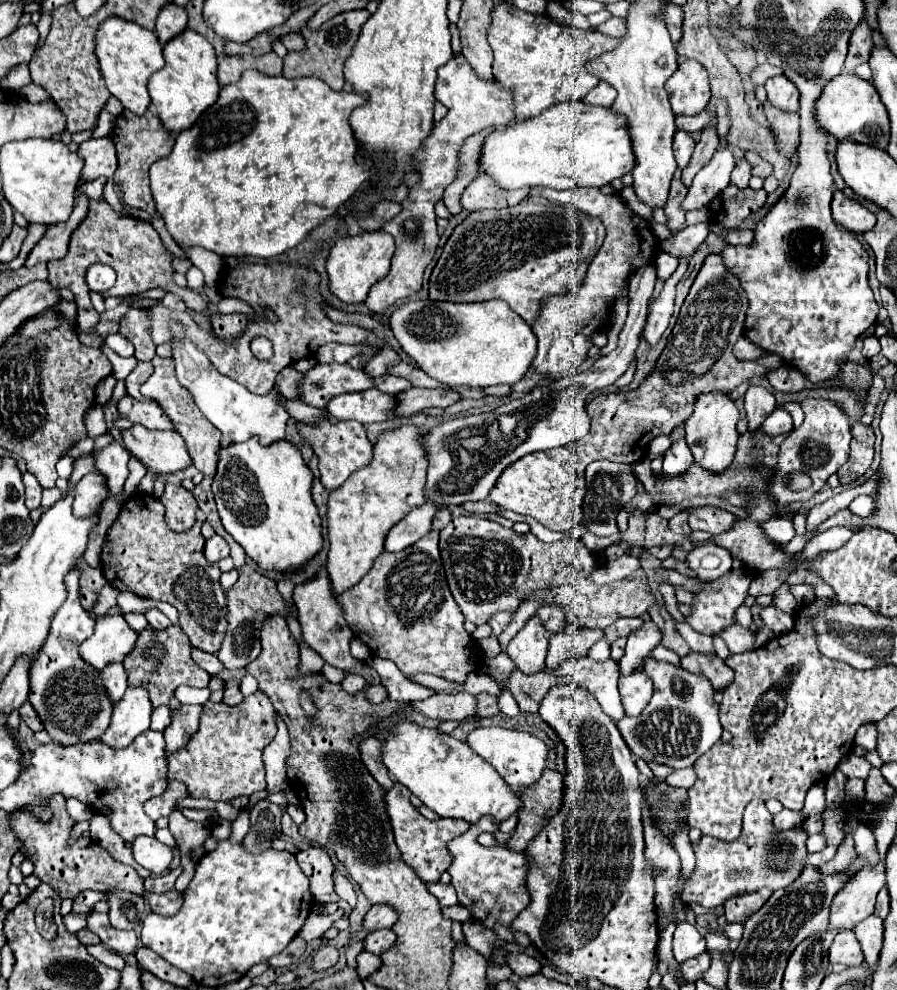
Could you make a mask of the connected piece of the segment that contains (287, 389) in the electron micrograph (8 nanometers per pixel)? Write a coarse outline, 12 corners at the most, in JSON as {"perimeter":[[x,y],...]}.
{"perimeter":[[283,368],[277,386],[285,400],[299,400],[303,372]]}

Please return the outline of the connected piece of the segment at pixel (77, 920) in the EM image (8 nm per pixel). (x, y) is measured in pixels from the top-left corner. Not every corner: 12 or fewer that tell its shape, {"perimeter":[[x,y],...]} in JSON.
{"perimeter":[[69,912],[63,924],[69,932],[85,928],[87,914]]}

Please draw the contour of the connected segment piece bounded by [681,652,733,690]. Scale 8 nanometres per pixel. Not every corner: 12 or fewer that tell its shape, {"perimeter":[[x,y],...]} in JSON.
{"perimeter":[[689,652],[681,666],[725,688],[733,670],[715,654]]}

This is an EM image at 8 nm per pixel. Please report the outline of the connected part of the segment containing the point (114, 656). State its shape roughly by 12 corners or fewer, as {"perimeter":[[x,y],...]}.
{"perimeter":[[123,616],[97,620],[79,656],[101,672],[133,648]]}

